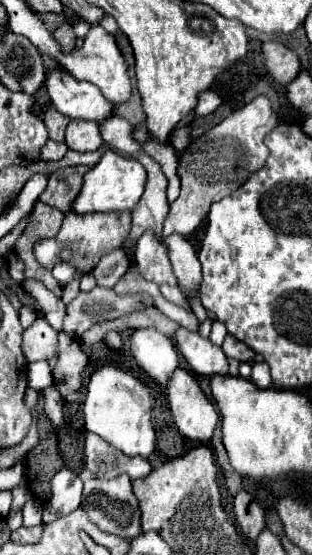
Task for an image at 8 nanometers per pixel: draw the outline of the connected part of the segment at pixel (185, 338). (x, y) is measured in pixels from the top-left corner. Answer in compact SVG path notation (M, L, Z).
M179 328L175 332L175 342L177 342L177 350L189 362L193 372L203 374L203 376L229 374L227 356L223 354L221 346L215 346L209 338L203 338L197 332L189 332L185 328Z

